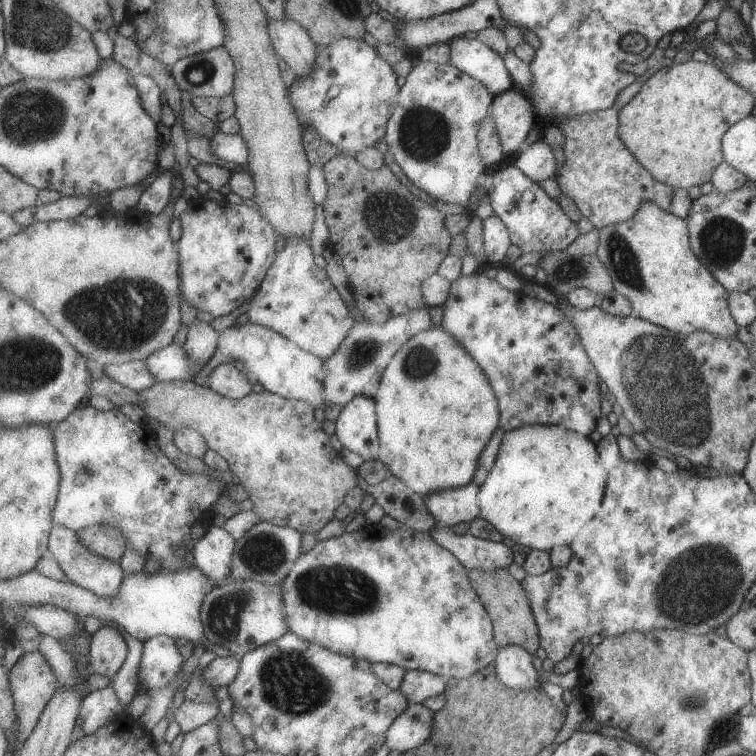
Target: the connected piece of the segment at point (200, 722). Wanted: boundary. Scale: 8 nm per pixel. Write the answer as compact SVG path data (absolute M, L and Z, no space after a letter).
M185 699L174 712L173 718L178 723L181 731L186 735L188 732L207 724L207 722L220 718L219 712L221 710L219 710L218 702L205 704Z

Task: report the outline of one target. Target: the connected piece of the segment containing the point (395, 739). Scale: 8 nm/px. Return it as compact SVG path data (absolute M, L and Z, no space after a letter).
M410 703L409 708L388 730L385 745L389 750L398 750L402 754L421 748L434 731L435 712L423 703Z

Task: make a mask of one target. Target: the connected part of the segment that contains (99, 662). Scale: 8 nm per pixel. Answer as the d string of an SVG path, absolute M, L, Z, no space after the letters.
M102 624L91 639L90 666L91 672L113 678L119 668L125 664L129 646L119 630Z

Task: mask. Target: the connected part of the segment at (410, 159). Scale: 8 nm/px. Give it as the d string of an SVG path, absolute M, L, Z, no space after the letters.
M421 60L407 76L396 109L388 122L385 142L389 152L394 155L397 164L402 168L401 172L430 198L469 208L473 192L479 184L475 178L485 170L476 134L480 130L480 122L489 113L493 97L484 83L459 70L451 62L437 64Z

